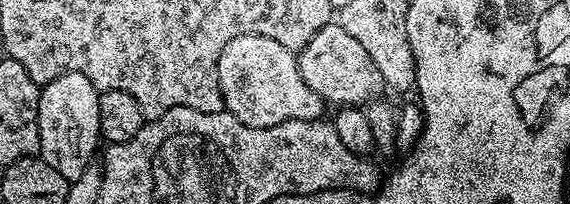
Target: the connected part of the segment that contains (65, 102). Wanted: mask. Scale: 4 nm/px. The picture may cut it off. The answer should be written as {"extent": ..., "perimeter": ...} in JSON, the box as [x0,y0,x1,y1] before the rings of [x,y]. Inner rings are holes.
{"extent":[38,73,100,181],"perimeter":[[[80,73],[66,74],[56,77],[51,83],[45,84],[41,88],[38,96],[38,150],[40,157],[48,165],[52,165],[52,169],[56,169],[56,173],[60,173],[60,177],[64,177],[68,181],[79,179],[84,173],[84,169],[91,166],[94,150],[100,144],[100,101],[98,90],[92,85],[92,81],[88,81],[88,77],[84,77]]]}

